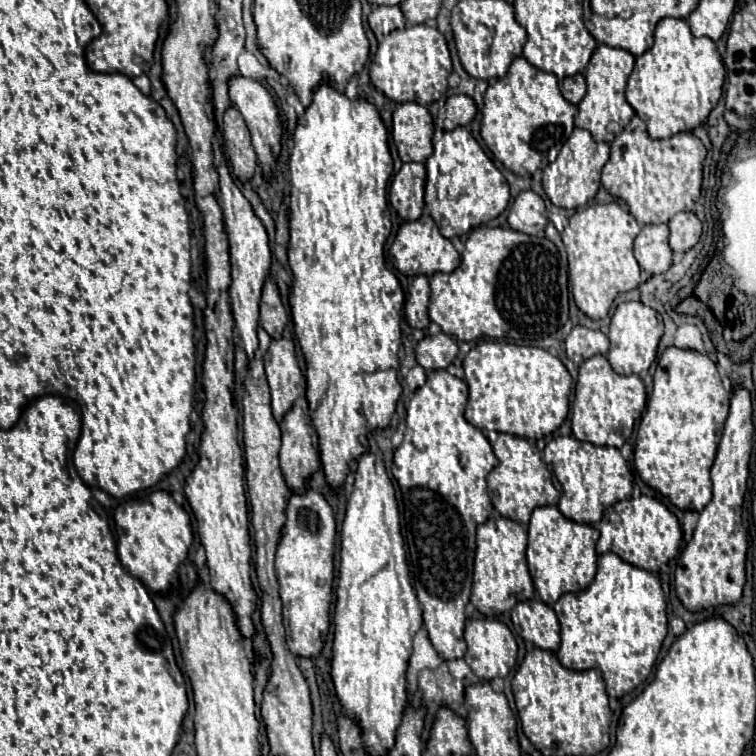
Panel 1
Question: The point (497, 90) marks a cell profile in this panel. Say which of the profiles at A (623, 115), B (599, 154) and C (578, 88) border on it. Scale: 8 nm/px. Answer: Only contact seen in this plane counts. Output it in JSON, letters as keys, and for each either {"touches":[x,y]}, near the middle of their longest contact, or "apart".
{"A":{"touches":[576,115]},"B":{"touches":[560,149]},"C":{"touches":[564,97]}}

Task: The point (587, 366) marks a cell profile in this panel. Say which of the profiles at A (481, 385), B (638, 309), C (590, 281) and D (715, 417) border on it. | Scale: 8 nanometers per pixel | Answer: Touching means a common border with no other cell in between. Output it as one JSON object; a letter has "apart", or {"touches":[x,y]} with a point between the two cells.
{"A":{"touches":[571,401]},"B":{"touches":[617,372]},"C":"apart","D":{"touches":[642,413]}}

